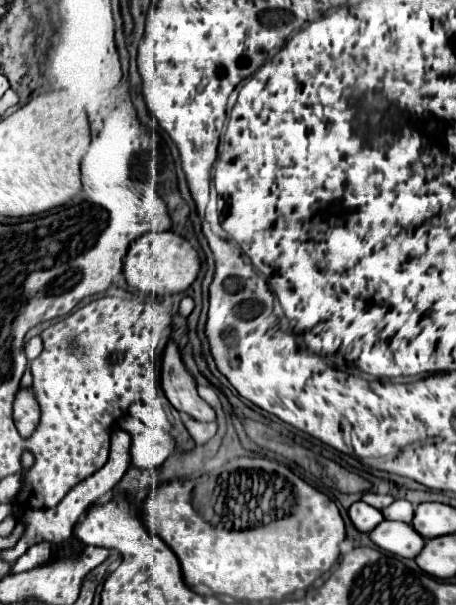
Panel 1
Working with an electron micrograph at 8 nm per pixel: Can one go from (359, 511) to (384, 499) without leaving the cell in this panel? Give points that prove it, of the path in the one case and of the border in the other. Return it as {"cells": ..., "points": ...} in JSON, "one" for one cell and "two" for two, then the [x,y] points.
{"cells":"two","points":[[362,500],[362,502],[366,502],[366,504],[369,504],[370,506],[373,506],[375,509],[382,511]]}

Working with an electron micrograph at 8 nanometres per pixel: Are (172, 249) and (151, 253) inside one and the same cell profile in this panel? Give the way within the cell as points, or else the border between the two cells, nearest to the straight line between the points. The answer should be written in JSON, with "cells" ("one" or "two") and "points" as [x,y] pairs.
{"cells":"one","points":[[161,256]]}

